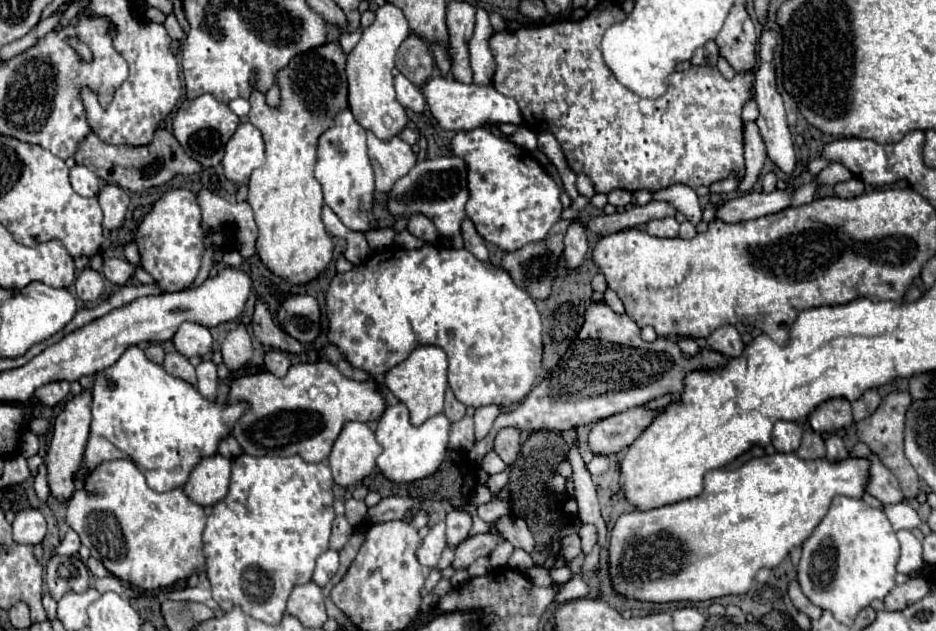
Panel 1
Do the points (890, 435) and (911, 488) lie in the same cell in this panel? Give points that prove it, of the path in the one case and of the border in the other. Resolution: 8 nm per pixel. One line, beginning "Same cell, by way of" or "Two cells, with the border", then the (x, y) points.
Same cell, by way of (900, 461)

